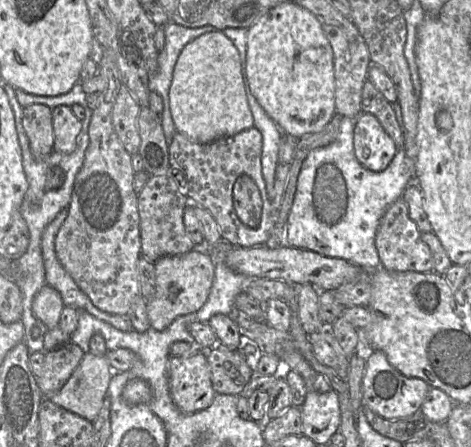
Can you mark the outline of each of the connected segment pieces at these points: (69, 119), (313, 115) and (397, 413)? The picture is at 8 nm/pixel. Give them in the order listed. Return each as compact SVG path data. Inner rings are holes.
M61 105L52 109L52 123L54 132L54 151L71 154L77 145L77 137L82 129L80 121L71 107Z
M283 2L271 8L248 28L246 65L253 96L286 135L299 139L320 132L334 116L333 50L315 15L296 2Z
M380 350L372 351L366 360L362 380L363 406L385 419L406 418L419 412L430 388L422 379L403 376L388 362L384 352Z

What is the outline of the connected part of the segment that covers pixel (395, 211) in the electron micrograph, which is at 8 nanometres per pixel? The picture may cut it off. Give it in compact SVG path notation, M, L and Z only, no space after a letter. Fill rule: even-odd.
M396 200L383 215L377 229L375 245L381 260L381 267L389 271L419 273L434 271L434 259L429 246L421 239L421 232L410 218L406 202Z

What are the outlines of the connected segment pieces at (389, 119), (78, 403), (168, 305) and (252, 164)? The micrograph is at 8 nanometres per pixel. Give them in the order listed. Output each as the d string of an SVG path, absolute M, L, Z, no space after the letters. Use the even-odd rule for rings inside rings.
M369 79L363 86L361 110L378 119L384 130L394 140L397 148L404 147L404 131L397 122L392 104L385 99Z
M88 351L65 385L47 398L58 406L93 422L107 395L112 374L105 355L98 356Z
M196 247L181 254L163 256L155 264L155 294L146 301L147 315L152 328L162 331L174 319L199 310L206 302L215 272L215 262L207 247Z
M255 126L206 144L195 143L176 130L168 147L171 174L189 201L213 216L224 241L244 248L267 242L273 211L262 176L262 134Z

